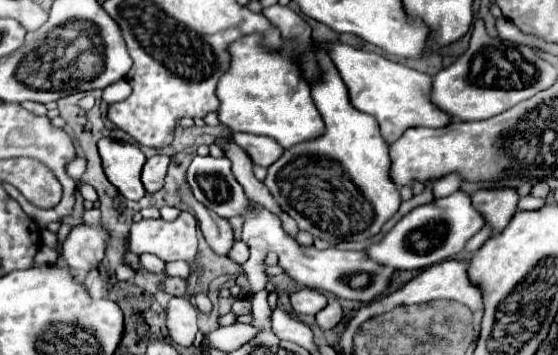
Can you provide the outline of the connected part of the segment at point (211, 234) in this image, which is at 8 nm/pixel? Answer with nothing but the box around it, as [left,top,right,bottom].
[180,187,234,255]

